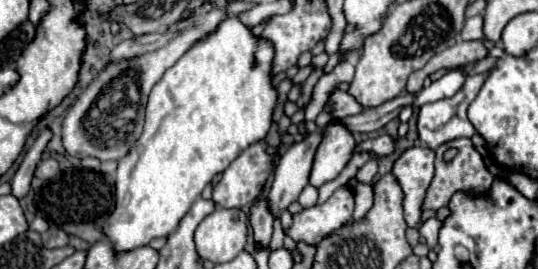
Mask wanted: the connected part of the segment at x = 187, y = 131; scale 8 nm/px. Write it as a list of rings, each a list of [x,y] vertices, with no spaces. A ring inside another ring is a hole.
[[[228,16],[220,22],[220,26],[212,34],[208,34],[200,42],[196,42],[188,50],[188,54],[184,54],[172,68],[166,70],[164,78],[150,92],[150,98],[148,98],[148,104],[146,104],[146,122],[144,122],[146,126],[144,126],[142,136],[138,138],[136,146],[132,146],[130,154],[118,162],[118,170],[116,170],[116,182],[118,182],[116,210],[110,214],[108,222],[104,222],[104,234],[114,244],[116,250],[120,250],[120,252],[134,250],[138,246],[146,246],[152,238],[164,238],[172,230],[176,230],[182,216],[190,210],[192,202],[202,194],[202,190],[212,182],[212,178],[222,174],[248,146],[256,144],[258,140],[262,140],[268,134],[268,130],[272,126],[272,114],[274,114],[274,108],[278,104],[278,90],[272,84],[272,68],[274,68],[274,46],[272,46],[272,42],[262,38],[262,36],[256,36],[244,22],[240,22],[240,18]]]

